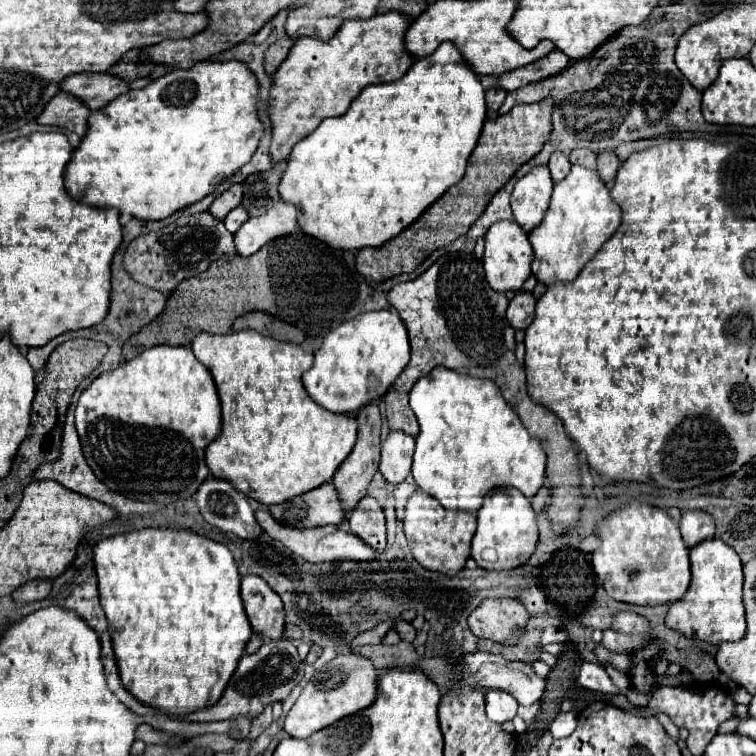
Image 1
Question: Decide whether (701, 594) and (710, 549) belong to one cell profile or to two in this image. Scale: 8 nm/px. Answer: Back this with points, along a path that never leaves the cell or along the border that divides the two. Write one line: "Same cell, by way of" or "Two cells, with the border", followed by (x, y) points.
Same cell, by way of (703, 593)

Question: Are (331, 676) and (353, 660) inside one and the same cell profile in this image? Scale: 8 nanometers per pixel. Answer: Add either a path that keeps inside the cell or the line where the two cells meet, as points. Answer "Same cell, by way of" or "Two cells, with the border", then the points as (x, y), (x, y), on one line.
Same cell, by way of (340, 667)

